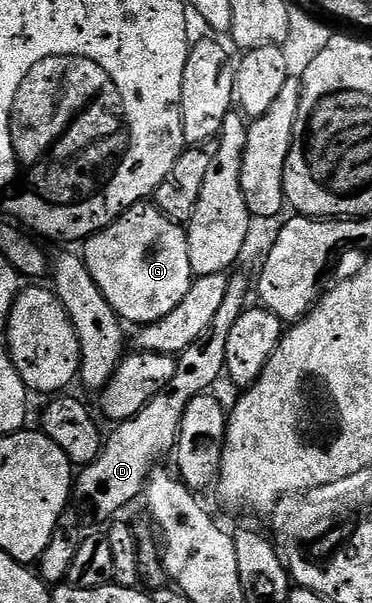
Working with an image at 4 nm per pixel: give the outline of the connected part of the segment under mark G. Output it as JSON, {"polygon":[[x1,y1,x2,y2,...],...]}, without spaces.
{"polygon":[[154,203,129,207,109,227,86,238,83,247,81,256,93,283,97,283,115,314,124,322,132,321,135,327,165,319,189,295,193,274,187,230,180,222,165,216]]}

